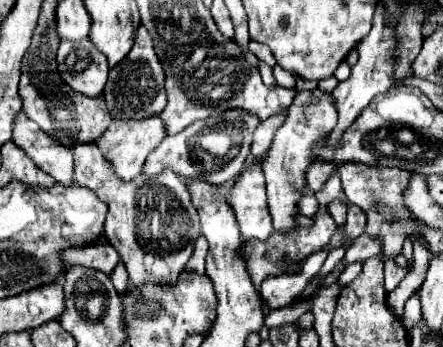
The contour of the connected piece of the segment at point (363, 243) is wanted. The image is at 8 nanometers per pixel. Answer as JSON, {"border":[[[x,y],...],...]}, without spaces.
{"border":[[[362,234],[360,238],[356,238],[356,242],[352,242],[352,246],[348,248],[344,260],[336,266],[336,270],[326,276],[326,286],[330,286],[334,280],[338,280],[344,266],[348,266],[352,262],[364,262],[364,260],[374,258],[374,256],[380,256],[380,240],[368,238],[368,234]]]}

